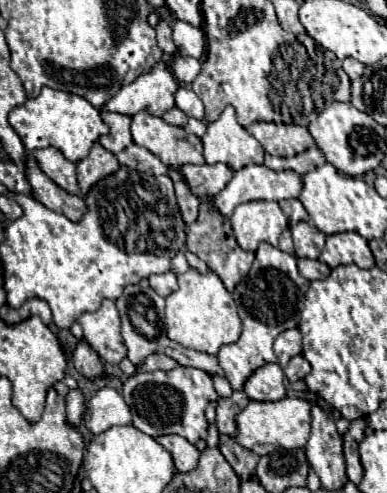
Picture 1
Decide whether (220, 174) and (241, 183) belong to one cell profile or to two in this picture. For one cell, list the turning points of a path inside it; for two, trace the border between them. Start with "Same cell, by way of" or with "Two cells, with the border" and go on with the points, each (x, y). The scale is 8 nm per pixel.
Two cells, with the border (210, 200), (227, 186), (227, 183), (233, 178), (234, 172)

